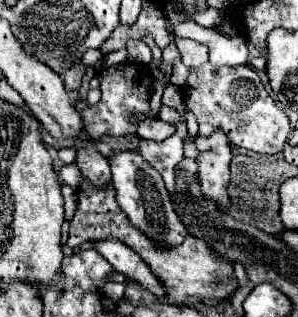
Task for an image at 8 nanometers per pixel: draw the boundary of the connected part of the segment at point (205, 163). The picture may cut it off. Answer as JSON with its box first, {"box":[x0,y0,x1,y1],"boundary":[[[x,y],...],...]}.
{"box":[195,129,233,211],"boundary":[[[215,129],[209,137],[195,137],[195,149],[199,151],[197,163],[199,163],[199,179],[203,187],[203,195],[213,199],[221,205],[223,211],[229,209],[229,197],[227,197],[227,183],[229,183],[229,163],[233,159],[231,143],[221,133],[221,129]]]}

